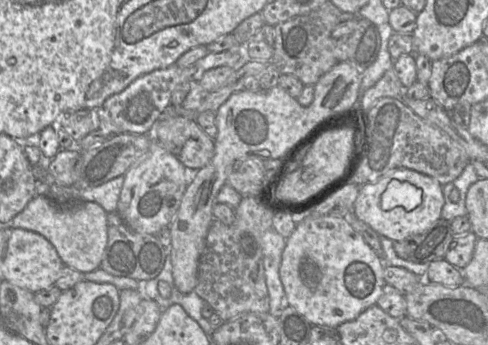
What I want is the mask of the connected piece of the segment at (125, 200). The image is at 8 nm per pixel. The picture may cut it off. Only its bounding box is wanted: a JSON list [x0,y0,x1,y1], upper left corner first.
[116,140,196,235]

